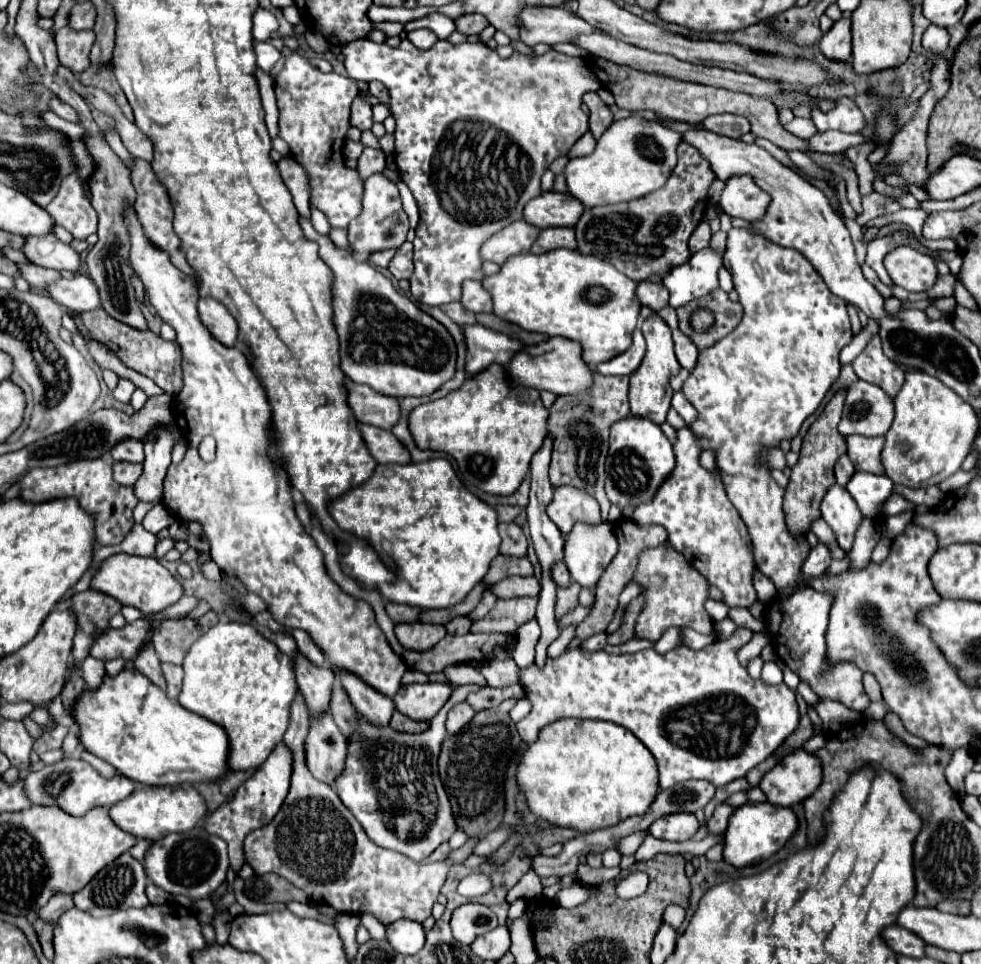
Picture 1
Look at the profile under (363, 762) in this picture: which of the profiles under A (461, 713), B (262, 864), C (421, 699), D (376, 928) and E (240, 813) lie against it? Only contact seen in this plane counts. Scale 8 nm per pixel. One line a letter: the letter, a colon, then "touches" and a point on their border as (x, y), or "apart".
A: touches (448, 712)
B: touches (366, 832)
C: touches (443, 704)
D: apart
E: apart

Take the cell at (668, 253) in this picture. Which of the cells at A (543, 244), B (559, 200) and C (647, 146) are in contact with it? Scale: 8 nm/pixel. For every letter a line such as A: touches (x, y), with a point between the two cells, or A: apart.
A: touches (575, 238)
B: touches (579, 217)
C: touches (647, 193)

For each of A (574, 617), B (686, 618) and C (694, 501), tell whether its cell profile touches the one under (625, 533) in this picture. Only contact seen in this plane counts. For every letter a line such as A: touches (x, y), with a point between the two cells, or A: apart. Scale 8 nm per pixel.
A: touches (587, 615)
B: touches (641, 554)
C: touches (651, 525)

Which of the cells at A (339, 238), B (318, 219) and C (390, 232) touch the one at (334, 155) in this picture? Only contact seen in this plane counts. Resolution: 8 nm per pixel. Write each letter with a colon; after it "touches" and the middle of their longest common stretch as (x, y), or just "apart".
A: touches (339, 227)
B: touches (322, 213)
C: touches (360, 208)

